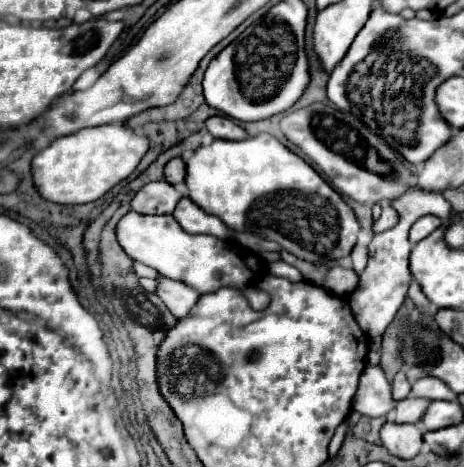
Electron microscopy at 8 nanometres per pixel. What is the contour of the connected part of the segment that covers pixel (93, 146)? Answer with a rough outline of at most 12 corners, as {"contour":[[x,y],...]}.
{"contour":[[126,122],[56,138],[32,160],[50,202],[86,204],[128,178],[148,138]]}

